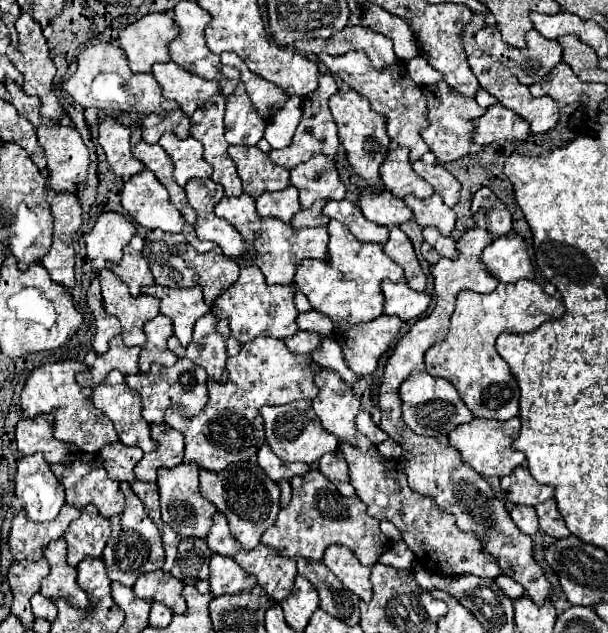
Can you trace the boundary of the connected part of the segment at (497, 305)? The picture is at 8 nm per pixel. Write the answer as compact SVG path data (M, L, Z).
M520 279L518 283L500 283L488 295L462 291L456 297L456 309L446 339L430 347L424 355L426 371L434 377L448 379L474 417L508 421L518 415L520 389L508 363L494 351L496 337L502 331L528 333L562 315L564 303L546 295L538 283L526 279Z

